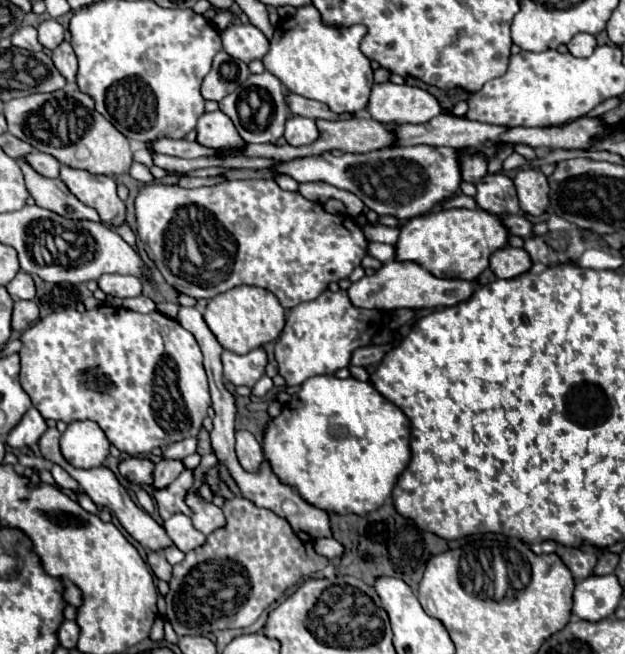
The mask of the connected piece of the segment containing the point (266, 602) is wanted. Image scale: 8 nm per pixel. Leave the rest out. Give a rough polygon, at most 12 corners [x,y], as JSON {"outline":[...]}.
{"outline":[[229,499],[173,567],[177,635],[247,627],[323,571],[287,519]]}

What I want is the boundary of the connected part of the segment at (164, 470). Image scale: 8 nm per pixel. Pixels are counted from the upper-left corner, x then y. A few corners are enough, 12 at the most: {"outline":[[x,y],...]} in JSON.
{"outline":[[155,457],[155,487],[169,485],[183,471],[181,459]]}

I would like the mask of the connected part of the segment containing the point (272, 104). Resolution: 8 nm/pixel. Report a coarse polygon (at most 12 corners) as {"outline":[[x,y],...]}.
{"outline":[[251,75],[219,109],[247,143],[275,143],[283,83]]}

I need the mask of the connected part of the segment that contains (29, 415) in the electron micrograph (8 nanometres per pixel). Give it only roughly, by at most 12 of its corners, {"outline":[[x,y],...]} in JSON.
{"outline":[[35,407],[7,435],[11,447],[29,447],[47,431],[45,419]]}

